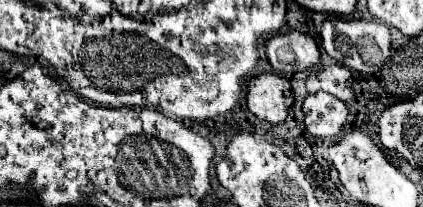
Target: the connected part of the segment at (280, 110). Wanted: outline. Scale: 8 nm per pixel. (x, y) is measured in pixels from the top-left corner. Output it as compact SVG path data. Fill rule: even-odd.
M259 74L247 82L247 108L261 120L285 122L293 102L291 84L279 74Z

